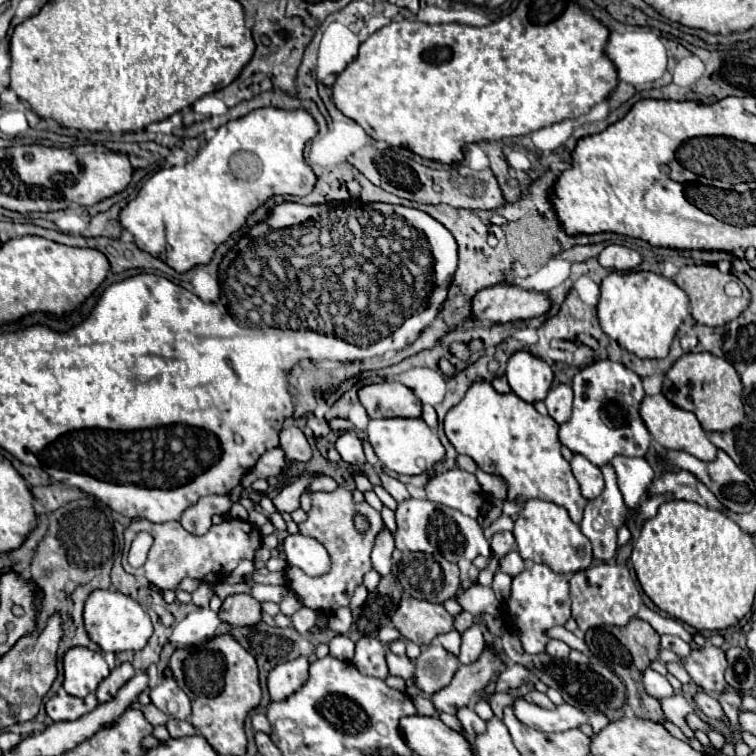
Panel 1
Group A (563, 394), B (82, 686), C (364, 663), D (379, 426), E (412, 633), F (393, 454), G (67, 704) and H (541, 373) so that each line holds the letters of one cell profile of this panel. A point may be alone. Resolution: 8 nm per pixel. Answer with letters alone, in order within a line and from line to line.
A
B
C
D F
E
G
H

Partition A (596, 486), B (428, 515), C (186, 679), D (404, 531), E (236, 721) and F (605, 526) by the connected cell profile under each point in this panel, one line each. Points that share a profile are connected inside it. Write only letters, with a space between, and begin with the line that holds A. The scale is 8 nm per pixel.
A
B D
C E
F

